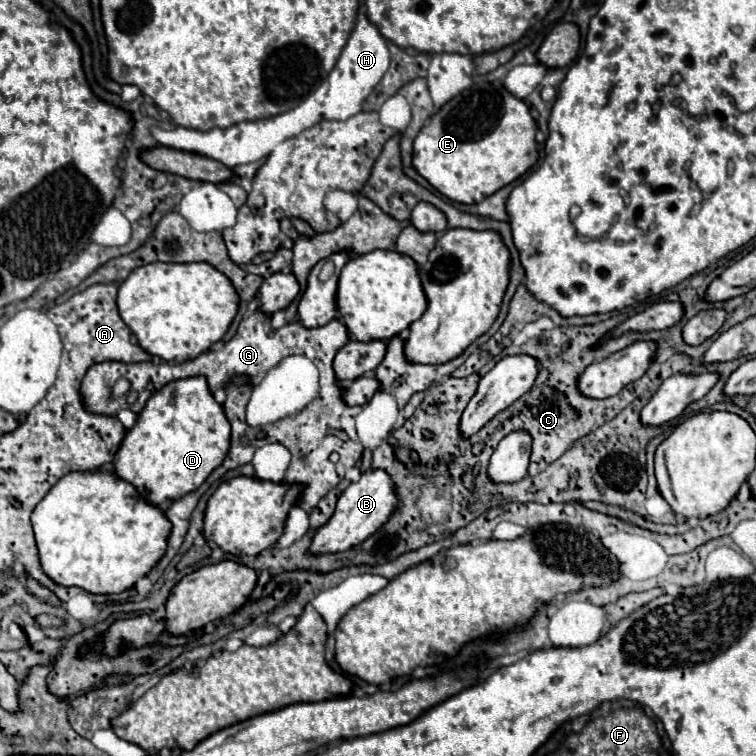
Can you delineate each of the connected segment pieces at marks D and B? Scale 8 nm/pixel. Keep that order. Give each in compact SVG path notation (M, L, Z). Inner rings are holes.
M203 376L175 380L151 396L137 414L137 422L127 430L113 458L117 478L135 486L151 506L165 500L179 500L197 490L205 478L223 462L229 452L231 428L223 406L215 402Z
M369 470L361 476L359 482L349 484L349 488L339 496L337 508L333 516L329 518L331 522L323 524L313 536L313 542L309 546L309 552L319 556L319 554L335 554L344 552L357 546L369 538L385 520L389 518L389 512L397 506L397 496L393 496L393 482L389 480L389 474L385 470ZM333 532L333 534L329 534Z

